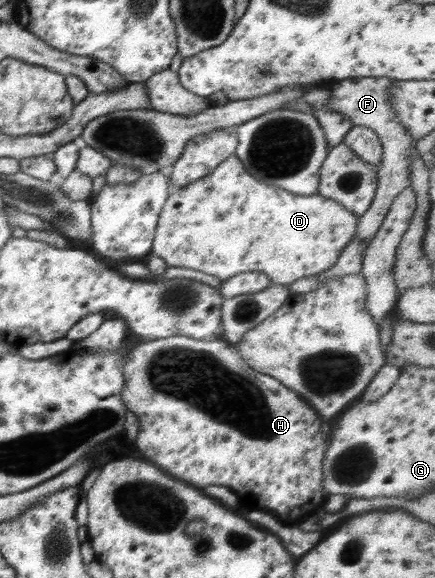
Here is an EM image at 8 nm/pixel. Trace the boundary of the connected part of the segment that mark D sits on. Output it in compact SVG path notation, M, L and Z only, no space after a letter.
M231 155L221 162L220 165L217 165L215 170L212 170L208 176L199 178L196 182L191 182L190 184L187 184L187 186L183 186L177 193L167 197L167 201L162 207L158 219L154 242L152 243L150 253L161 257L168 266L180 266L183 268L191 268L191 270L199 270L199 272L211 274L211 276L215 276L221 281L227 280L242 272L259 271L265 273L273 284L277 283L289 286L296 280L319 274L320 272L327 270L330 266L333 266L340 257L341 252L343 252L343 250L355 239L358 218L357 215L352 214L349 210L340 206L335 200L325 198L318 193L311 196L292 194L287 190L267 185L259 179L253 178L253 176L245 170L243 163L237 158L237 155Z

